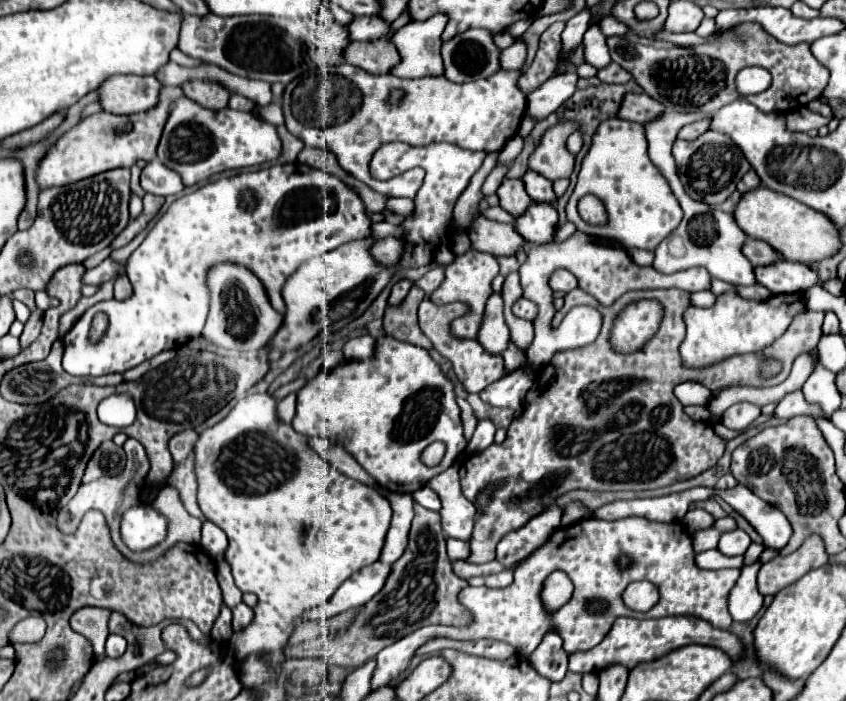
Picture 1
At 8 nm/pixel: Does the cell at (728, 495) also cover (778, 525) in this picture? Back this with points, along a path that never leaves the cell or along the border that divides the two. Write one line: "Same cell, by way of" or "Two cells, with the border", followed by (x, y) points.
Same cell, by way of (753, 517)

